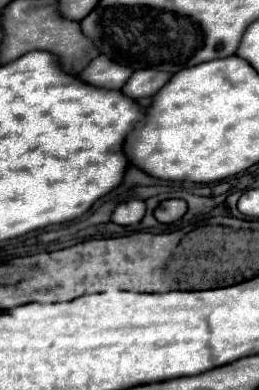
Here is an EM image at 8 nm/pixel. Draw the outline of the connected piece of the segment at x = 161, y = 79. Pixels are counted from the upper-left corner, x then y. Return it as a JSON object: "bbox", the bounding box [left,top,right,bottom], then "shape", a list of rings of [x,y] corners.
{"bbox":[122,69,170,97],"shape":[[[142,69],[136,71],[128,83],[122,87],[124,93],[128,93],[130,97],[148,97],[148,95],[156,95],[168,81],[170,81],[170,73],[164,71],[154,71],[154,69]]]}

